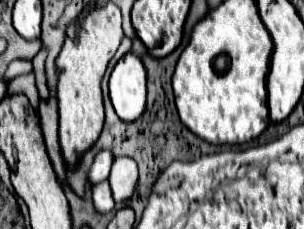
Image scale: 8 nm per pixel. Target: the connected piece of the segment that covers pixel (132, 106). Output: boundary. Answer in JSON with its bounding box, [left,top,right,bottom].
[109,52,145,122]

